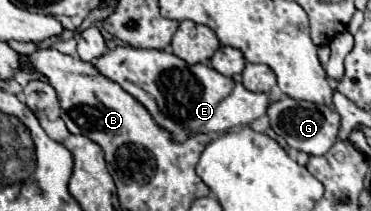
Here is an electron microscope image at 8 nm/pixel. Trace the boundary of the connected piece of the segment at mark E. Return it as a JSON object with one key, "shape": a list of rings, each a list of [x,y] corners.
{"shape":[[[118,45],[110,51],[106,51],[104,55],[96,57],[94,59],[94,67],[106,75],[108,79],[116,81],[122,89],[126,89],[134,99],[138,99],[148,111],[150,115],[154,117],[154,121],[172,131],[174,139],[182,141],[190,135],[196,135],[196,133],[224,133],[224,131],[234,131],[234,129],[240,129],[244,125],[249,125],[256,132],[266,133],[268,127],[262,130],[262,117],[268,117],[266,115],[266,107],[270,103],[268,95],[264,93],[252,93],[248,89],[242,87],[242,83],[236,83],[234,79],[226,77],[226,75],[220,75],[216,69],[208,67],[208,65],[188,65],[184,63],[180,57],[168,53],[168,51],[158,51],[158,49],[136,49],[136,47],[130,47],[130,45]]]}

